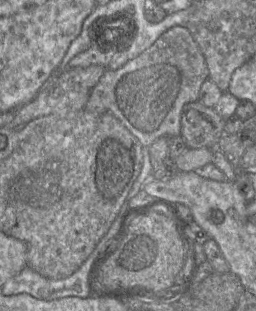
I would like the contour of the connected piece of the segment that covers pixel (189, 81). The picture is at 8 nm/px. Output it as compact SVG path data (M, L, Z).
M184 26L164 32L148 49L118 69L106 69L91 89L84 109L110 113L148 148L160 137L181 135L181 117L187 104L199 100L209 69L199 45Z

